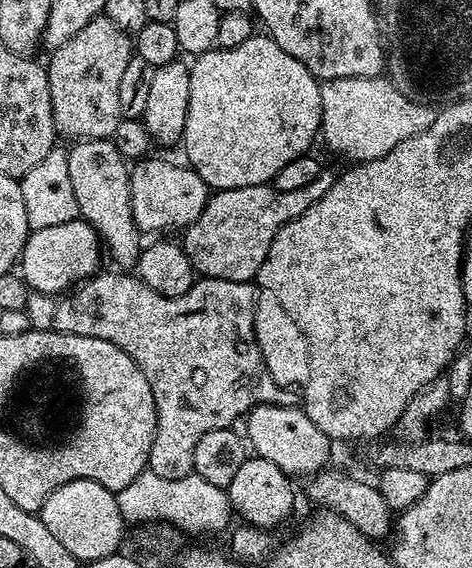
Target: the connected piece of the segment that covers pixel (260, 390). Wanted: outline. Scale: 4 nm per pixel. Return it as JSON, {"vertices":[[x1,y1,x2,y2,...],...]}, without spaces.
{"vertices":[[113,270,117,272,103,271,98,271,84,282,78,283,72,291,62,295,54,303,53,328,67,334,83,334,91,338,103,338,103,342,111,342,115,346,119,346,119,350,123,350,123,354,127,354,135,362,135,366,139,366,139,370,143,370,143,378,147,378,147,383,151,385,151,394,155,398,155,410,157,411,157,425,155,426,155,438,149,455,148,471,159,474,159,478,167,478,168,480,178,480,190,475,193,472,195,442,199,442,199,438,203,438,203,434,207,434,207,430,233,428,236,425,236,420,238,419,238,423,256,404,274,404,275,406,291,406,292,408,301,404,300,391,290,390,286,385,275,382,275,378,271,378,271,374,263,362,263,354,259,350,259,342,255,334,255,318,253,317,257,306,258,289,252,283,231,282,223,278,206,276,194,279,191,290,187,290,187,294,164,296,155,290,151,290,151,286,147,286,136,274,126,274,121,270]]}

